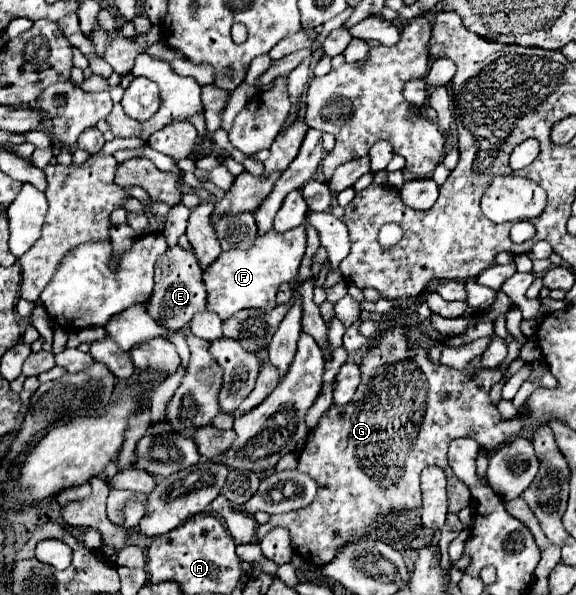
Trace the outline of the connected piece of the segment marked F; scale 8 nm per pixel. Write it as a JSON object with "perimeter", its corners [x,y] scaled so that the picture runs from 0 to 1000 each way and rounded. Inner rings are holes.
{"perimeter":[[[528,382],[503,385],[497,392],[465,388],[441,405],[431,422],[406,418],[389,422],[361,452],[354,452],[354,476],[361,489],[361,519],[378,526],[382,536],[396,536],[417,519],[469,521],[479,516],[479,496],[486,482],[486,452],[514,449],[514,435],[528,432],[531,388]]]}

